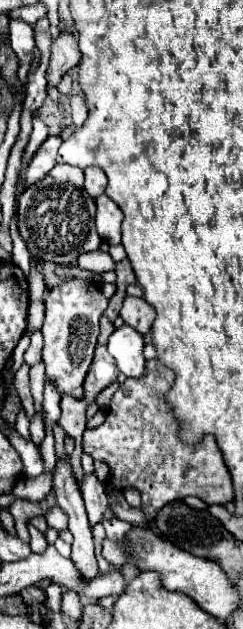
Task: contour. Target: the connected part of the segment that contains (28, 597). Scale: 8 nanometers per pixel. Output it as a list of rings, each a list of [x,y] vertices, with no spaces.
[[[30,586],[26,589],[23,589],[20,592],[20,595],[27,605],[34,603],[44,603],[44,601],[46,600],[45,592],[37,588],[36,586]]]

